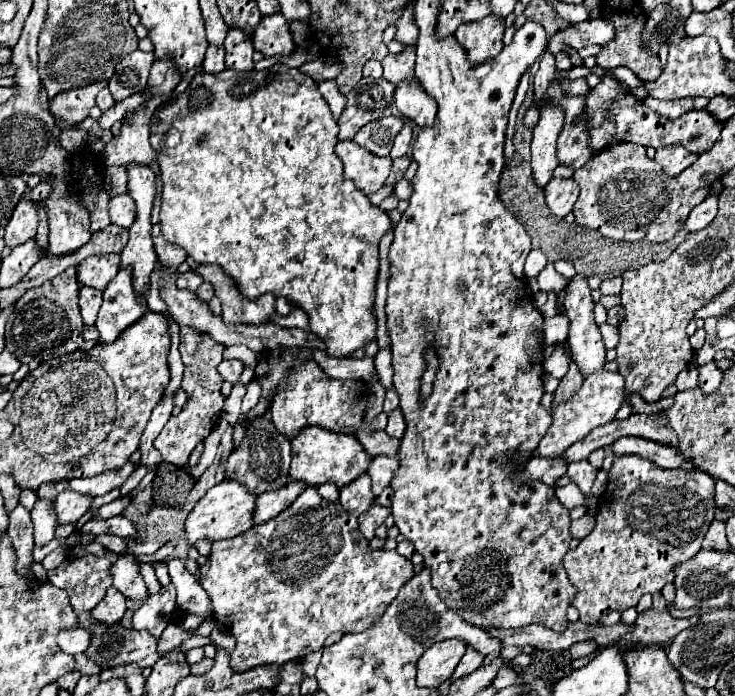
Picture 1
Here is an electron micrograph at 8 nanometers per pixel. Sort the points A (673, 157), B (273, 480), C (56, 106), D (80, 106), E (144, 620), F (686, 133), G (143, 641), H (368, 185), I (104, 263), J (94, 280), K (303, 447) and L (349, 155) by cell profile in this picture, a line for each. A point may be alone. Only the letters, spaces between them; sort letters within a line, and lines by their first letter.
A
B
C D
E
F
G
H L
I J
K

